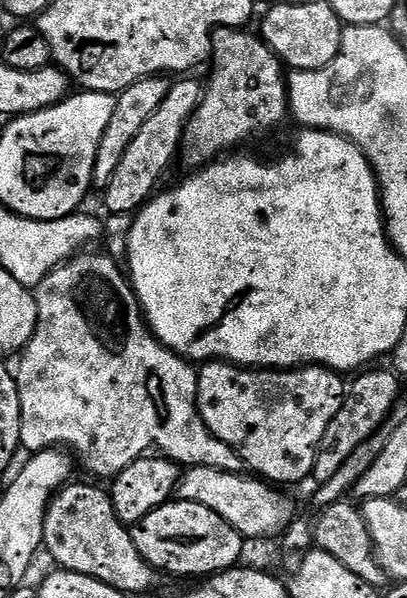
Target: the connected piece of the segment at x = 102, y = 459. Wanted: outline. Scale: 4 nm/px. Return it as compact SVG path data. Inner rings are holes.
M79 253L73 259L67 259L48 277L44 277L42 284L36 289L38 300L36 333L30 344L26 346L26 350L21 352L20 358L17 360L17 362L19 361L18 367L16 366L20 409L22 410L22 420L20 421L22 447L25 450L28 449L27 452L30 453L51 449L69 449L81 466L83 463L92 474L99 475L100 478L106 479L105 481L113 480L114 476L119 475L124 469L128 469L128 465L132 465L132 461L141 459L150 452L171 459L173 463L177 463L183 468L207 467L221 471L241 472L244 467L242 458L231 447L224 445L224 441L216 438L200 417L198 412L198 371L195 364L183 359L174 351L170 351L155 335L151 335L150 326L146 323L142 307L134 296L134 288L130 286L123 268L121 271L106 255L86 254Z

